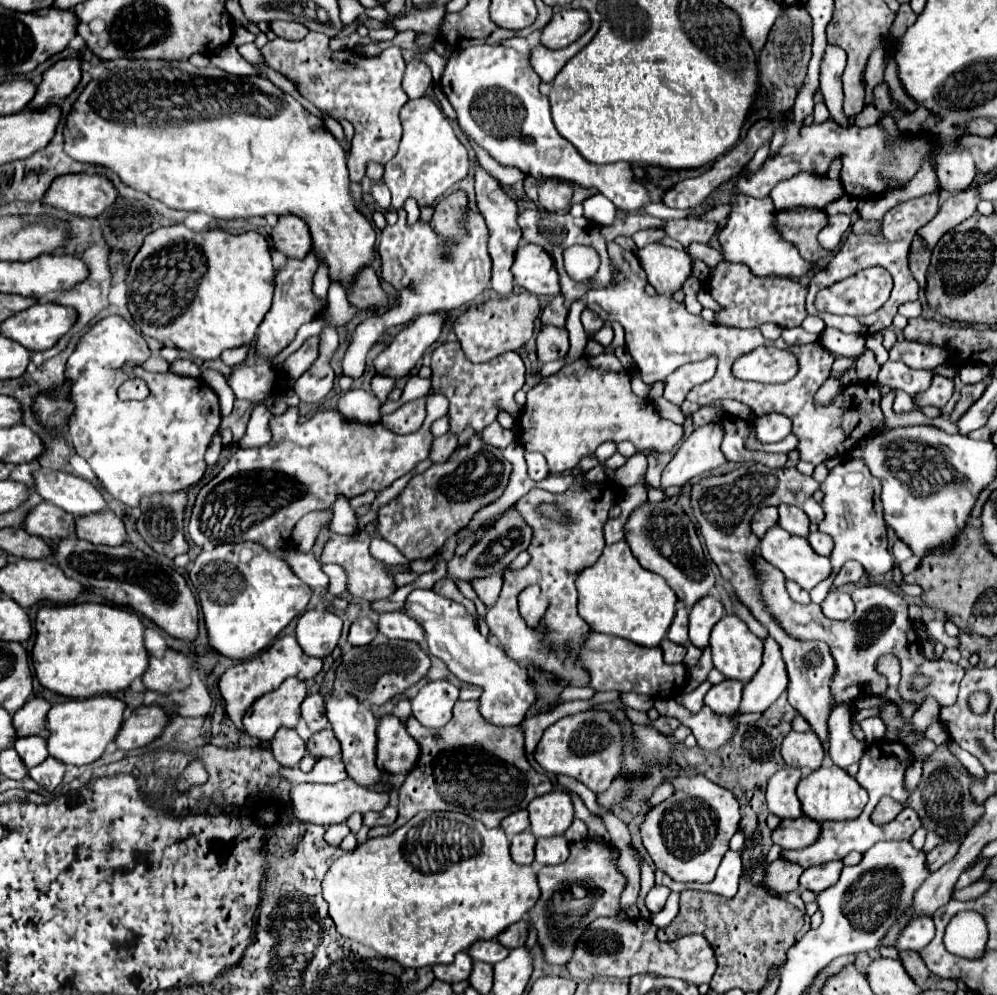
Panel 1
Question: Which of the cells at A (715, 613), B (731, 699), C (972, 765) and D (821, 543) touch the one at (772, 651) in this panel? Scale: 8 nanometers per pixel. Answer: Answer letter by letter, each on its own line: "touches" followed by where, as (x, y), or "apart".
A: apart
B: touches (741, 697)
C: apart
D: apart

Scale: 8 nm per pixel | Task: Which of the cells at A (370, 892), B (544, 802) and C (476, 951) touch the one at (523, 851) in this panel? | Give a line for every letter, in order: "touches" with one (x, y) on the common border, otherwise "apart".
A: touches (514, 860)
B: touches (532, 833)
C: apart

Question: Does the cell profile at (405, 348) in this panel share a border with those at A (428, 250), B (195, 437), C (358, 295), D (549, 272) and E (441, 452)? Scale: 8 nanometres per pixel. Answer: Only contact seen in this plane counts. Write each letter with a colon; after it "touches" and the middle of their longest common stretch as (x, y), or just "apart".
A: touches (426, 313)
B: apart
C: apart
D: apart
E: apart

